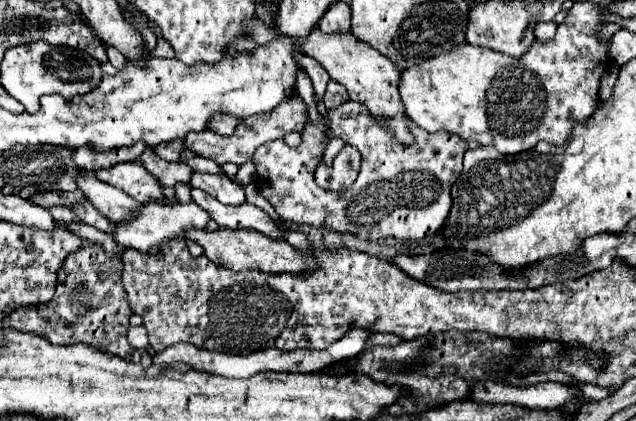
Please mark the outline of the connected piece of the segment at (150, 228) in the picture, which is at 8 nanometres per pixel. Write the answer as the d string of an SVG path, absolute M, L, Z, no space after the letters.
M148 202L144 204L144 208L140 210L140 214L128 222L128 224L116 224L116 230L114 230L114 238L118 244L122 246L130 246L134 250L140 250L140 252L160 252L164 244L168 244L170 240L174 238L182 238L182 240L188 240L188 234L190 230L198 230L198 228L206 228L210 216L204 208L200 208L198 204L194 202L188 202L188 204L164 204L160 206L158 202Z

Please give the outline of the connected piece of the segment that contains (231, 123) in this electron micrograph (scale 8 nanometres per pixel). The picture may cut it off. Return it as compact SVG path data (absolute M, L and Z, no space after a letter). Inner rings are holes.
M220 116L220 120L212 120L212 130L222 136L230 136L239 123L240 120L232 120L232 116Z

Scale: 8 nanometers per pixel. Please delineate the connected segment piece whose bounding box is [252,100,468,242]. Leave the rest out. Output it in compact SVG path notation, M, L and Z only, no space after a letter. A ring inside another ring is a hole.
M344 102L334 110L328 110L330 122L320 120L318 124L308 122L302 130L302 144L298 148L290 148L284 142L268 142L260 146L254 154L254 164L256 164L256 184L260 194L274 206L278 216L284 222L294 222L294 224L308 224L314 228L326 228L332 232L346 232L354 234L360 240L382 240L382 238L400 238L404 242L418 242L428 234L434 234L446 220L452 198L450 198L450 186L462 172L462 154L468 150L468 144L452 136L448 132L426 132L422 128L416 128L412 124L412 134L416 136L416 144L410 148L404 148L398 140L392 140L392 134L378 124L372 122L368 112L362 108L360 102ZM324 132L330 132L330 138L342 138L346 144L352 144L360 150L362 154L362 168L356 178L356 182L342 190L342 192L332 192L324 190L316 184L314 180L314 170L320 162L320 148L324 148Z

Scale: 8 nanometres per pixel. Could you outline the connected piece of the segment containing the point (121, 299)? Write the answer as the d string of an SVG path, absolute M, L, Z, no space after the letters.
M84 240L82 250L78 250L76 254L68 254L62 268L58 270L58 284L52 302L16 310L4 318L2 327L14 328L20 332L34 332L38 336L44 336L52 344L88 344L100 352L114 354L128 362L150 366L152 356L146 350L132 348L126 340L132 310L128 306L120 276L122 262L118 258L106 256L100 246Z

